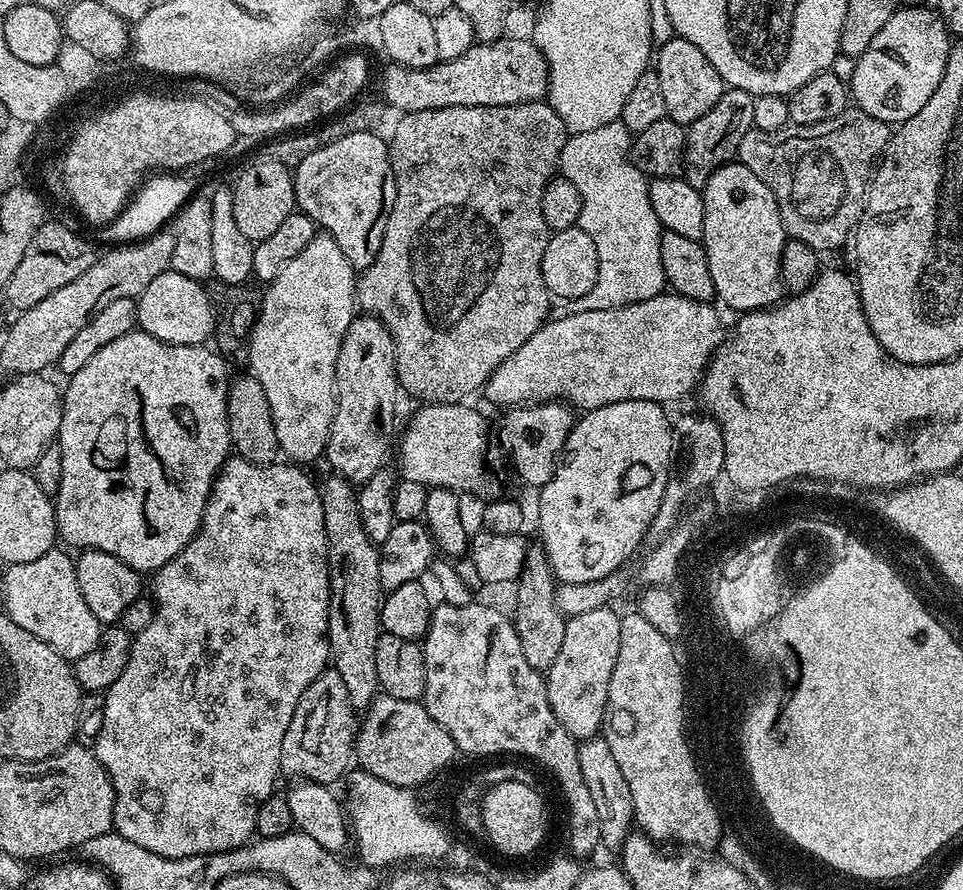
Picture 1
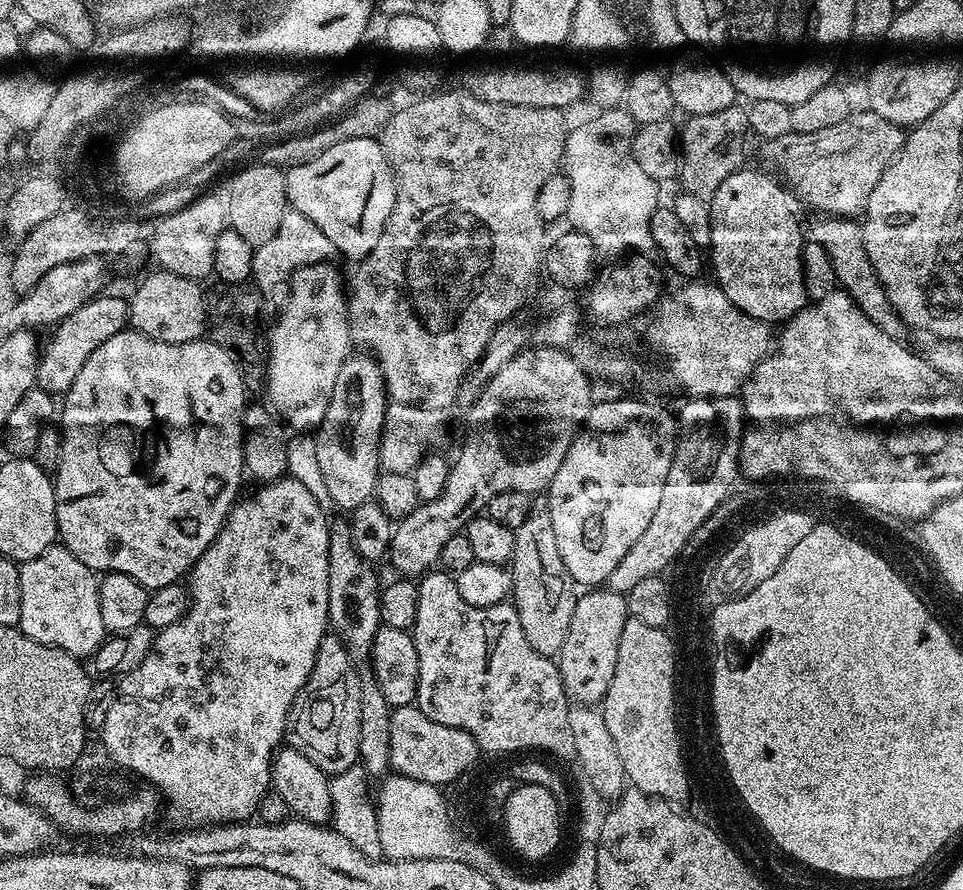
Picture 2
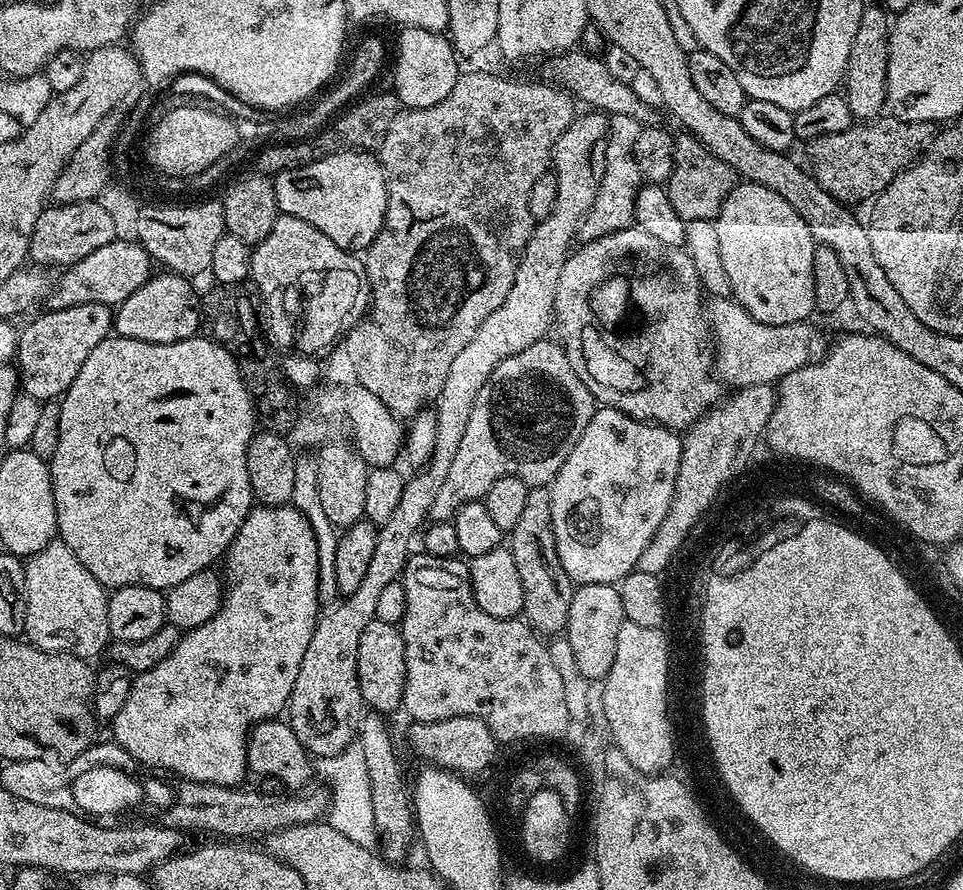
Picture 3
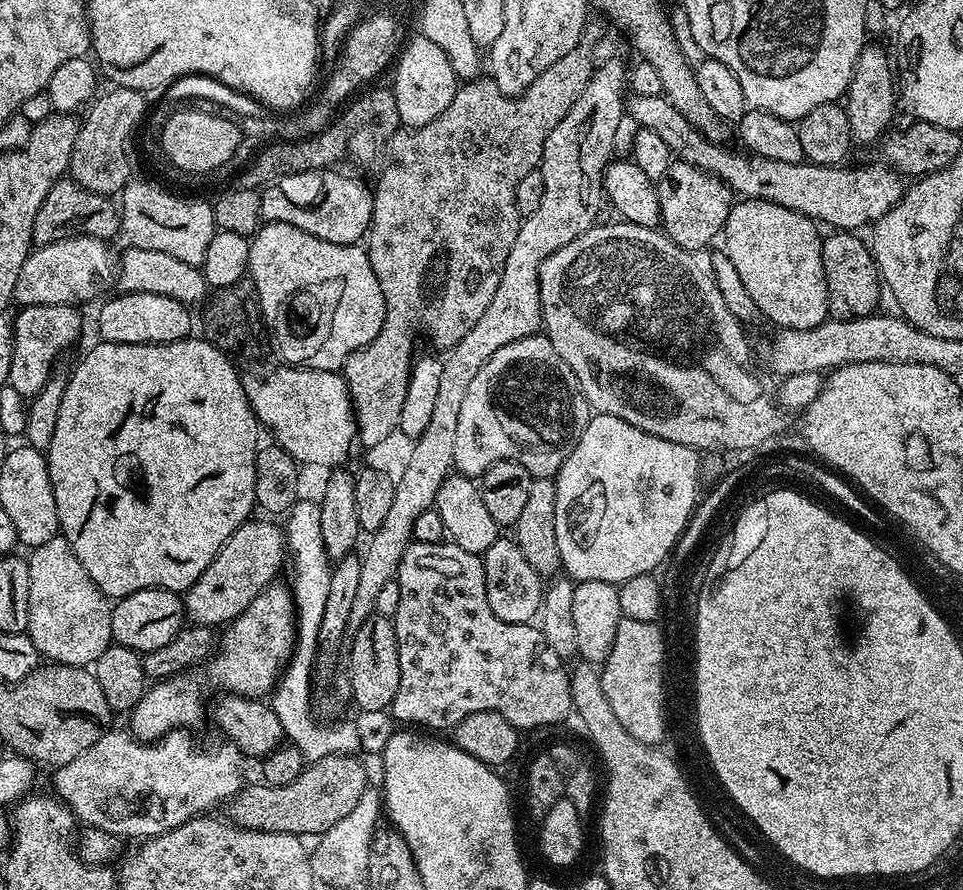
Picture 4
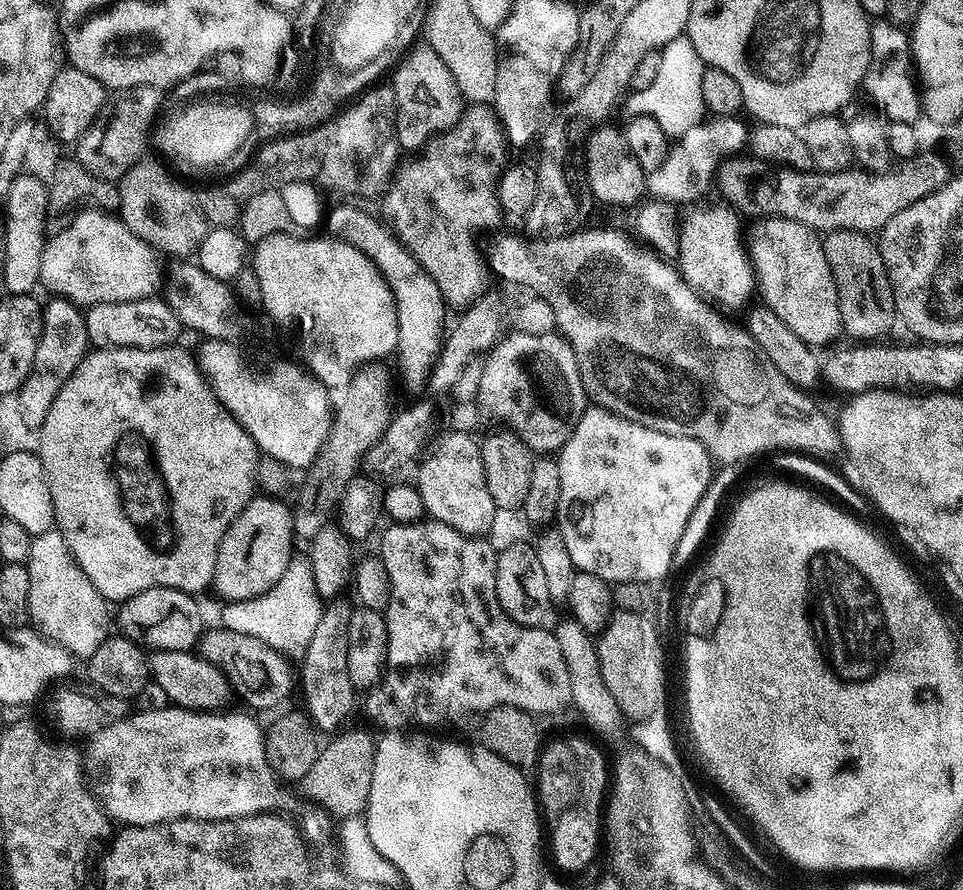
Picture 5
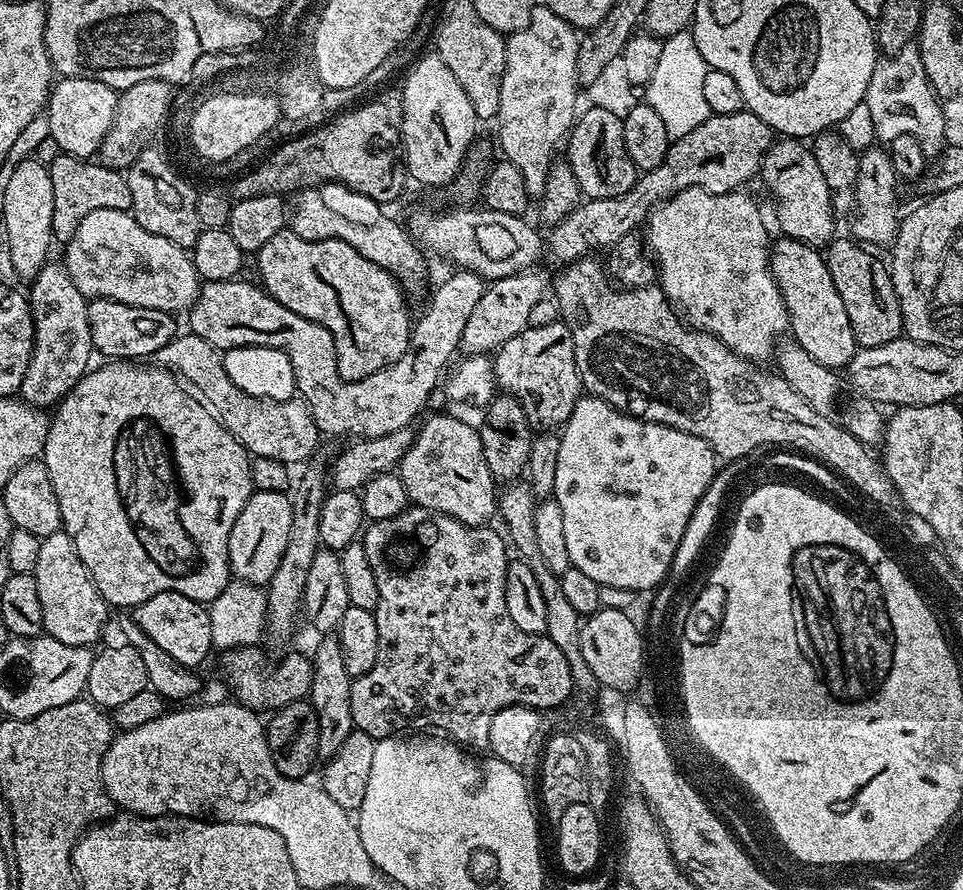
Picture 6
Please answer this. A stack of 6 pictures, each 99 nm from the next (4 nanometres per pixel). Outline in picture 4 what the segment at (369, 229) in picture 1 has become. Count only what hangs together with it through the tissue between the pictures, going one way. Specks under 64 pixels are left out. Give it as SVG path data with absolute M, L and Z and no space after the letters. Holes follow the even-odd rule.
M346 174L343 180L328 180L328 200L324 200L324 208L316 208L316 212L300 212L300 208L292 208L280 192L270 192L264 188L260 192L260 214L265 221L298 226L326 242L356 244L367 237L368 228L372 225L372 194L373 189L369 185L367 188L352 174Z

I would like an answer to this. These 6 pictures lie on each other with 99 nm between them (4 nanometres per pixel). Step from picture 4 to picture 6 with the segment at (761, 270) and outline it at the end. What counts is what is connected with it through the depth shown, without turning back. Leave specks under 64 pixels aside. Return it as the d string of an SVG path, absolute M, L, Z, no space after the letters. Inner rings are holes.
M780 238L770 248L772 276L784 296L791 339L800 344L814 362L844 370L854 358L858 345L854 330L850 330L850 318L846 318L846 306L842 306L838 295L838 286L834 286L834 278L830 278L827 259L816 252L819 251L811 244Z

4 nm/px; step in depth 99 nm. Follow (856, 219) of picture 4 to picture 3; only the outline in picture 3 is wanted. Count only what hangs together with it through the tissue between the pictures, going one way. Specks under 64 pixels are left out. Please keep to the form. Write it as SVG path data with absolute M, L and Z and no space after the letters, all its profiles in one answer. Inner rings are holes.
M569 50L563 54L557 54L547 61L548 76L551 83L561 87L571 94L581 105L592 110L599 110L609 117L614 115L626 115L635 120L641 126L652 126L657 123L657 109L646 106L632 89L627 79L616 80L616 76L596 56L581 50Z

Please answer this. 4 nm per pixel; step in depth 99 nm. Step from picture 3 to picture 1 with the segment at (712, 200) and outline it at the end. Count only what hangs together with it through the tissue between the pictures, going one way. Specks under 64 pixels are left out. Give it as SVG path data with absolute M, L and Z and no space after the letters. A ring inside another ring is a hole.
M725 87L722 98L702 114L693 124L687 125L684 138L683 179L690 186L704 189L706 182L724 164L731 164L737 159L742 138L752 129L754 122L754 102L756 97L746 90Z

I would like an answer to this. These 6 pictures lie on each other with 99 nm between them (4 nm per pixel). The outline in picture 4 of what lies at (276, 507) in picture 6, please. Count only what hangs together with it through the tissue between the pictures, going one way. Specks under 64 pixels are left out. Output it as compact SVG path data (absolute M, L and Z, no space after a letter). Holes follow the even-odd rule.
M248 519L242 527L234 530L234 534L230 534L230 538L224 543L222 550L218 550L214 562L210 562L210 566L206 566L206 570L202 570L202 574L188 587L188 591L183 593L184 611L192 624L207 624L209 626L231 624L238 618L238 614L242 614L242 610L246 610L246 606L250 606L250 602L254 602L254 598L258 598L258 594L262 594L264 588L279 577L276 575L279 574L280 567L283 564L285 567L286 564L285 533L282 531L281 525L271 519L256 519Z

